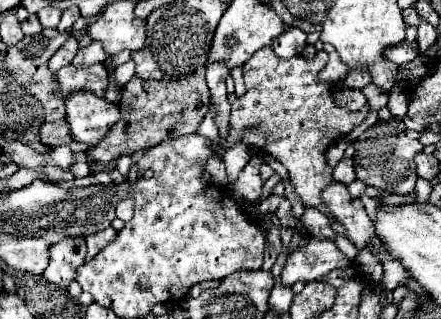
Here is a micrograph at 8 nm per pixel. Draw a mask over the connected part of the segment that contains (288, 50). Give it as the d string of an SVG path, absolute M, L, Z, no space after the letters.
M290 26L280 38L274 40L272 48L280 58L292 58L296 54L302 54L304 46L306 46L306 32L302 32L300 28Z

